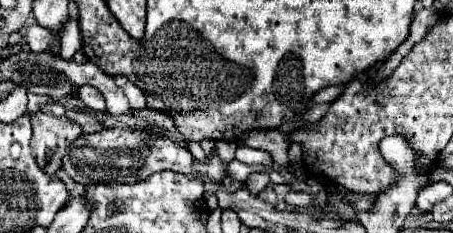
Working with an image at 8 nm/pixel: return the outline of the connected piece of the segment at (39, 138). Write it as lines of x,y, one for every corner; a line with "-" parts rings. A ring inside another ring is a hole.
41,111
31,117
31,125
31,149
35,151
35,159
39,159
39,167
47,173
57,173
67,143
73,143
83,133
81,125
67,117
55,117

